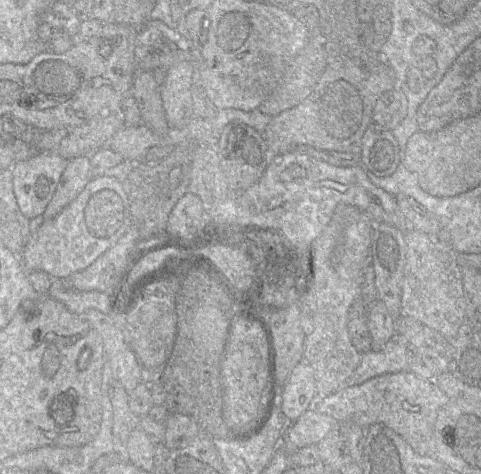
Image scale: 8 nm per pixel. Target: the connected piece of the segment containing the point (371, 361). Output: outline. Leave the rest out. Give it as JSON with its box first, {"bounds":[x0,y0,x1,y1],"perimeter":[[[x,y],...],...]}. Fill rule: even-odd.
{"bounds":[345,333,411,387],"perimeter":[[[395,333],[382,350],[362,354],[358,367],[345,382],[345,387],[360,385],[383,374],[409,370],[411,354],[405,339]]]}

